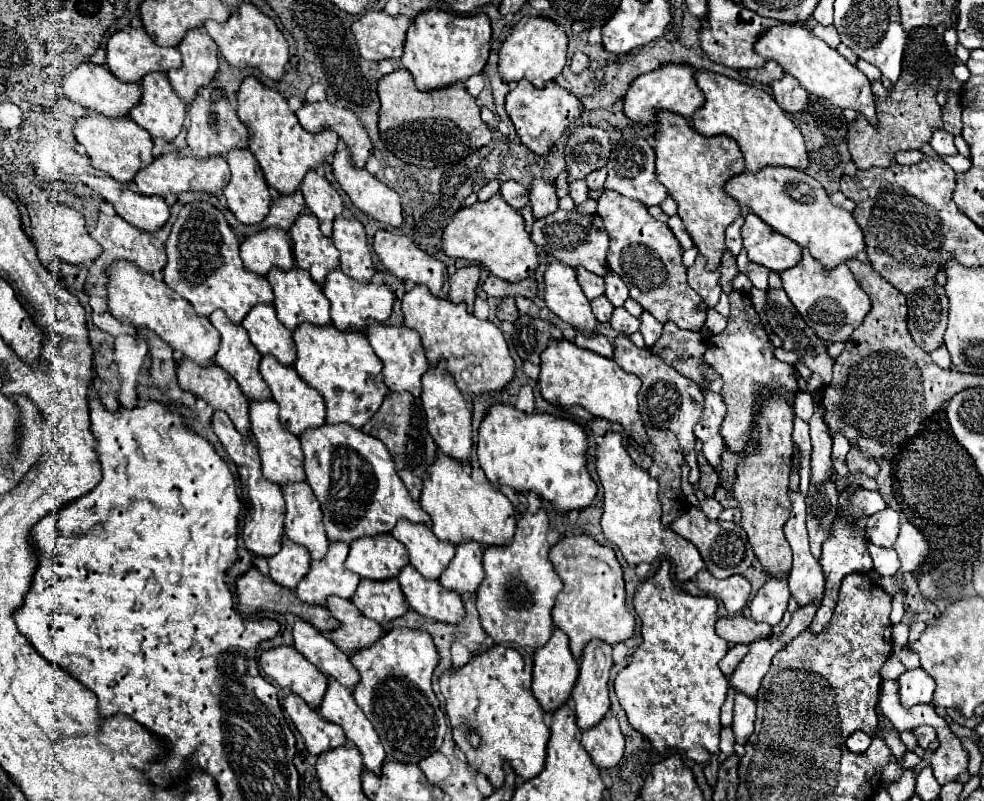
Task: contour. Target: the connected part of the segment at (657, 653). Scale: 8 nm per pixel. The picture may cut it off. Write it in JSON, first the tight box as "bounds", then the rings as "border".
{"bounds":[615,561,729,763],"border":[[[663,561],[659,571],[647,579],[635,591],[635,611],[643,623],[641,645],[635,649],[631,663],[619,671],[615,677],[615,695],[627,713],[627,719],[635,731],[651,741],[651,745],[663,753],[667,749],[681,749],[688,758],[697,763],[709,763],[713,755],[721,753],[719,733],[721,733],[721,705],[725,703],[729,681],[719,669],[719,661],[729,651],[727,641],[715,633],[717,621],[717,599],[711,595],[693,597],[681,591],[671,581],[671,565]]]}

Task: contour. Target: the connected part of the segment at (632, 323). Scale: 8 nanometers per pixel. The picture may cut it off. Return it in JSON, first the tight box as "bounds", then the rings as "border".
{"bounds":[609,307,639,335],"border":[[[617,307],[613,311],[613,317],[609,323],[617,333],[623,333],[623,335],[631,335],[631,333],[639,331],[639,319],[633,317],[631,313],[627,313],[625,307]]]}

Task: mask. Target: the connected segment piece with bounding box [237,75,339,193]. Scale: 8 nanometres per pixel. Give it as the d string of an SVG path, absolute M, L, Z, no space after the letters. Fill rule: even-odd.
M249 75L241 83L241 89L237 93L237 115L247 125L249 149L261 165L267 185L275 187L279 193L293 193L301 185L309 169L315 169L327 153L335 153L335 145L339 139L335 131L305 131L299 125L295 113L287 107L287 99L279 91L263 85L253 75Z

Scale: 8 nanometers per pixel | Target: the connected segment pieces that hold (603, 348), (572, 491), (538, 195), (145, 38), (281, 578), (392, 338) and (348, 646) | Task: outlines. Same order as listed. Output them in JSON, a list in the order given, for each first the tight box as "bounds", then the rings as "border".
[{"bounds":[575,331,615,357],"border":[[[577,331],[575,345],[577,345],[577,347],[581,347],[581,349],[589,349],[589,351],[593,351],[593,353],[599,353],[599,355],[603,355],[603,357],[613,357],[613,353],[615,353],[613,345],[611,345],[611,343],[609,343],[609,339],[607,339],[607,337],[603,337],[603,335],[585,337],[583,333],[579,333],[579,331]]]},{"bounds":[477,403,597,511],"border":[[[493,403],[479,427],[477,459],[493,485],[509,485],[521,493],[535,491],[541,499],[551,501],[557,511],[583,509],[597,495],[597,485],[587,471],[587,433],[579,423],[567,417],[555,417],[539,411],[523,413],[509,403]]]},{"bounds":[529,179,559,219],"border":[[[535,179],[533,187],[529,191],[529,197],[531,197],[533,215],[537,219],[547,217],[559,209],[559,197],[557,197],[557,189],[553,183],[545,183],[543,179]]]},{"bounds":[107,25,181,83],"border":[[[127,25],[125,29],[117,31],[115,35],[109,37],[107,41],[107,69],[111,69],[111,73],[115,73],[121,81],[135,81],[139,83],[141,77],[145,73],[151,71],[169,71],[173,67],[181,65],[181,53],[177,47],[159,47],[147,33],[143,27],[133,27]]]},{"bounds":[269,537,311,589],"border":[[[283,537],[279,553],[269,557],[269,575],[275,583],[295,589],[295,585],[307,573],[309,563],[311,563],[311,553],[299,547],[299,543],[293,543],[287,537]]]},{"bounds":[365,321,429,397],"border":[[[389,321],[383,325],[373,323],[371,329],[365,329],[365,333],[367,333],[367,339],[369,339],[371,347],[375,349],[377,357],[383,363],[385,385],[391,391],[397,391],[397,393],[411,391],[417,397],[421,393],[421,377],[429,369],[429,361],[425,357],[419,333],[415,329],[407,329],[405,325],[391,325]]]},{"bounds":[327,597,383,655],"border":[[[329,597],[327,609],[339,621],[339,629],[327,633],[327,637],[339,649],[347,651],[347,655],[351,655],[355,649],[361,649],[363,645],[373,645],[383,633],[381,625],[359,613],[359,609],[349,599]]]}]

